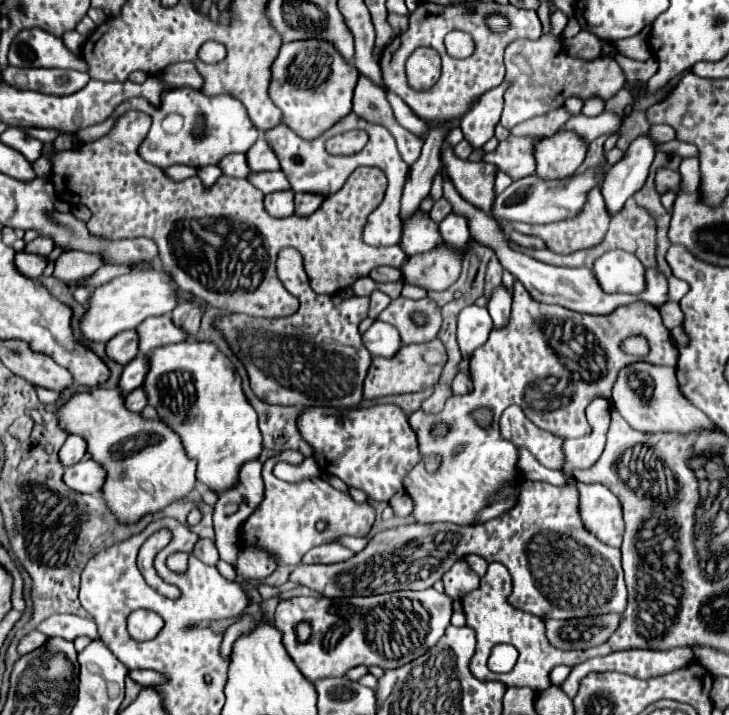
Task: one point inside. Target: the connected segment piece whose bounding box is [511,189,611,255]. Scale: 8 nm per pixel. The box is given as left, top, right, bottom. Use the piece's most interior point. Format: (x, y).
(587, 230)

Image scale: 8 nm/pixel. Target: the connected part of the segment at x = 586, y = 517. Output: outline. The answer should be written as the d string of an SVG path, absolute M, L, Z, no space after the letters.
M565 473L569 483L579 487L581 495L581 519L589 533L595 533L597 539L611 547L621 547L623 541L623 513L619 499L605 485L585 485L575 481L571 473Z

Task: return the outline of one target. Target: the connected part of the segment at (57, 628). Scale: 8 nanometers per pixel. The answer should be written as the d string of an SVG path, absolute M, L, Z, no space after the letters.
M53 615L45 619L37 629L49 637L63 637L67 641L73 641L79 635L87 635L91 639L99 637L93 619L83 619L75 615Z

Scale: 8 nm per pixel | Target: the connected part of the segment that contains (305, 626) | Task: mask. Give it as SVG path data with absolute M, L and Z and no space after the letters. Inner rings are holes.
M427 589L427 591L397 591L397 593L383 593L383 595L371 595L371 597L337 597L337 599L327 599L327 597L291 597L285 599L277 605L275 611L275 627L283 633L283 645L287 649L287 653L291 655L291 659L295 661L297 669L309 679L309 681L317 681L323 677L343 677L349 669L357 667L357 665L377 665L381 669L397 669L405 663L411 663L413 659L421 657L427 649L431 649L439 637L445 633L449 619L453 613L453 599L445 593L437 593L435 589ZM395 599L415 599L419 601L423 607L427 607L427 613L431 615L431 631L427 631L425 639L415 639L415 643L411 639L407 639L407 629L405 623L395 621L391 615L387 613L383 603L395 603Z

